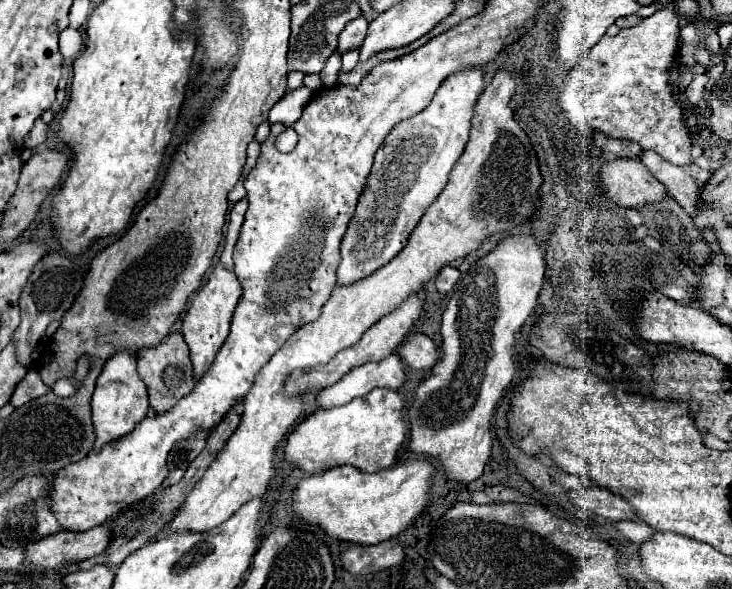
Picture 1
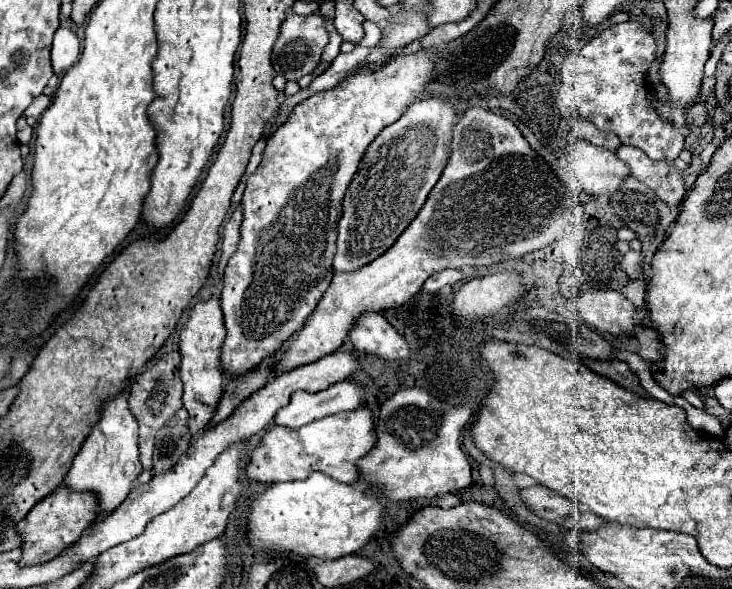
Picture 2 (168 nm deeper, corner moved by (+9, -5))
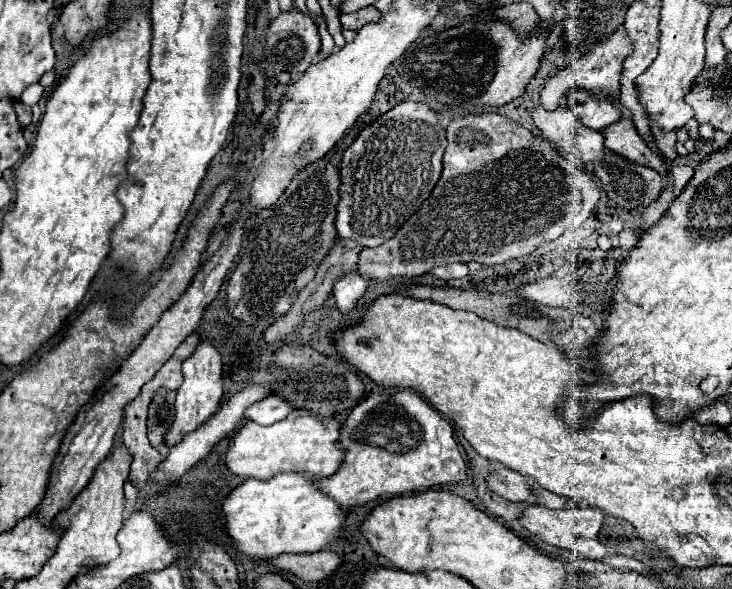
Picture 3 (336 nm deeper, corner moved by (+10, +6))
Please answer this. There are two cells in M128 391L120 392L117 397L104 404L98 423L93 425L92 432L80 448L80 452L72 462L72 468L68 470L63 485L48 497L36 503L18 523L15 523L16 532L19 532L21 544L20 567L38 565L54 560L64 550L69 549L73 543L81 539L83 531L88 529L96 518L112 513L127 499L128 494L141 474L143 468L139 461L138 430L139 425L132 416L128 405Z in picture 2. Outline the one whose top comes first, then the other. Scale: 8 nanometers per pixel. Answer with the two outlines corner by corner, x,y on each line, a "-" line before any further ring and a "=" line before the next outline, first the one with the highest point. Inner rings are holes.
128,391
120,392
104,404
98,423
93,425
63,481
69,491
97,495
98,517
112,513
127,499
143,470
139,461
139,425
130,412
128,396
=
65,484
36,503
24,519
15,523
16,532
19,532
21,539
20,567
52,561
64,550
69,549
73,543
77,543
77,540
81,539
83,531
98,518
97,503
97,495
94,493
69,491

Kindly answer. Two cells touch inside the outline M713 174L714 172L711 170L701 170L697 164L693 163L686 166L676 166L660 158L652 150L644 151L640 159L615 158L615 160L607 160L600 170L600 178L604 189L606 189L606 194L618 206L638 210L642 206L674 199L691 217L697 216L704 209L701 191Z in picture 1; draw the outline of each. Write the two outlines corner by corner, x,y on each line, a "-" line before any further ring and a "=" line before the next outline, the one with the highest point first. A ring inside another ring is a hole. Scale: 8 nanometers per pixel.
646,150
640,156
641,162
649,169
651,174
665,185
670,199
676,200
681,208
695,217
704,209
701,201
701,191
709,182
714,172
703,169
691,163
686,166
676,166
660,158
656,152
=
641,159
607,160
600,170
600,178
606,194
622,208
638,210
670,199
665,185
651,174

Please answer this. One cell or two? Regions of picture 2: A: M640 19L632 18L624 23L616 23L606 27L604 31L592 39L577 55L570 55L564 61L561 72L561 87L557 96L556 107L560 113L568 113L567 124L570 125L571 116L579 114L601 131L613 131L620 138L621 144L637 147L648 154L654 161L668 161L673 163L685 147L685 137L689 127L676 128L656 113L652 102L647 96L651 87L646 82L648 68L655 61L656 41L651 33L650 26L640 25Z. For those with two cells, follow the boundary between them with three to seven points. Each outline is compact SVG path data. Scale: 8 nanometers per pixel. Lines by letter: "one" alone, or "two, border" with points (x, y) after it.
A: one

